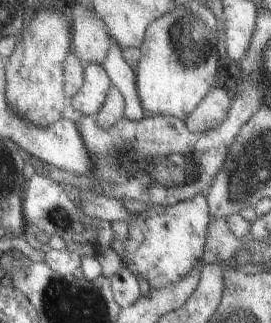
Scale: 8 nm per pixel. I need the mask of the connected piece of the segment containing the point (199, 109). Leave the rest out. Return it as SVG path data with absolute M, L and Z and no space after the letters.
M211 87L199 105L186 115L187 129L193 133L203 133L217 127L226 118L231 100L225 88Z

